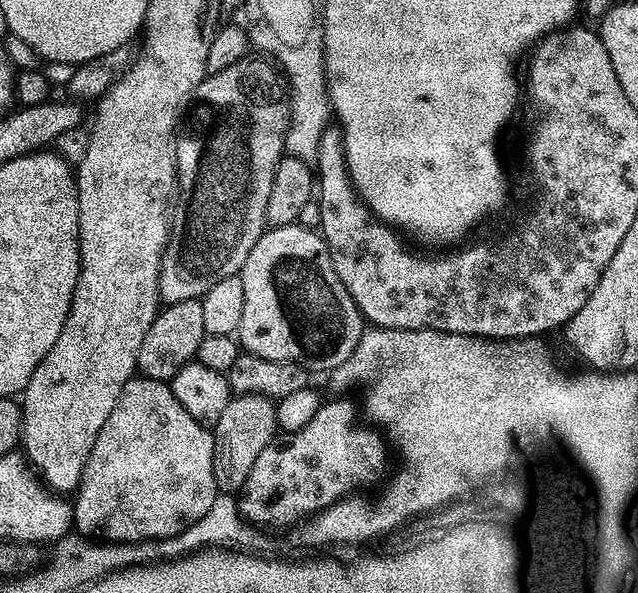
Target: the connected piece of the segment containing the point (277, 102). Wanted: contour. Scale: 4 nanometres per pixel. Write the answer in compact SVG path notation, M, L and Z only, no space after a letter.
M248 57L237 61L237 65L229 65L229 69L221 69L221 73L213 73L197 85L193 102L188 106L175 136L175 160L177 161L177 202L173 207L171 220L171 237L167 240L167 247L163 250L161 273L159 274L159 298L164 304L172 304L190 299L202 300L203 294L217 281L225 281L225 277L238 275L243 269L245 257L249 257L249 249L257 245L268 226L267 210L269 209L269 192L273 190L273 177L277 173L277 165L282 161L287 149L286 137L291 121L291 100L289 87L285 76L278 66L267 57Z

